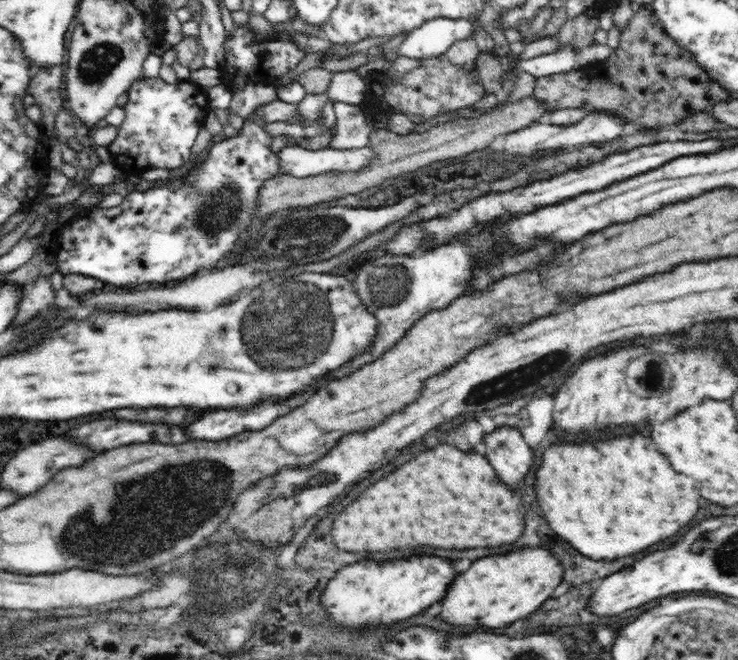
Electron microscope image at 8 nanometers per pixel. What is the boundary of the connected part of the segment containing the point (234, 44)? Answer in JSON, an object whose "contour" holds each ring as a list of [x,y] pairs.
{"contour":[[[248,24],[241,28],[236,26],[236,30],[224,40],[225,64],[220,72],[220,82],[231,90],[236,86],[244,88],[248,83],[270,83],[273,84],[286,74],[288,70],[294,68],[308,54],[304,48],[298,46],[291,36],[293,33],[272,34],[272,36],[254,36]]]}

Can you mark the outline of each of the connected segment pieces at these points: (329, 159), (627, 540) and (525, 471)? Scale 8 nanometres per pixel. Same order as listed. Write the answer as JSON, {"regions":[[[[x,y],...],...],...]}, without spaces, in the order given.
{"regions":[[[[298,144],[285,146],[278,153],[278,173],[298,178],[320,175],[325,169],[337,172],[360,170],[374,158],[374,149],[369,145],[357,149],[307,150]]],[[[644,436],[548,448],[536,472],[536,494],[546,522],[572,548],[592,560],[618,560],[674,538],[692,522],[700,500],[678,484],[678,474]]],[[[505,425],[485,436],[486,454],[498,478],[510,488],[520,486],[534,466],[534,452],[522,431]]]]}

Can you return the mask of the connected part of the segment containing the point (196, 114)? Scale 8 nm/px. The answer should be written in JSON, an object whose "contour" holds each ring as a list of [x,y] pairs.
{"contour":[[[160,77],[138,79],[127,90],[128,101],[123,106],[124,120],[116,138],[107,147],[119,166],[137,165],[138,168],[165,168],[174,170],[186,164],[194,140],[203,127],[210,110],[207,88],[194,81],[168,84]]]}

